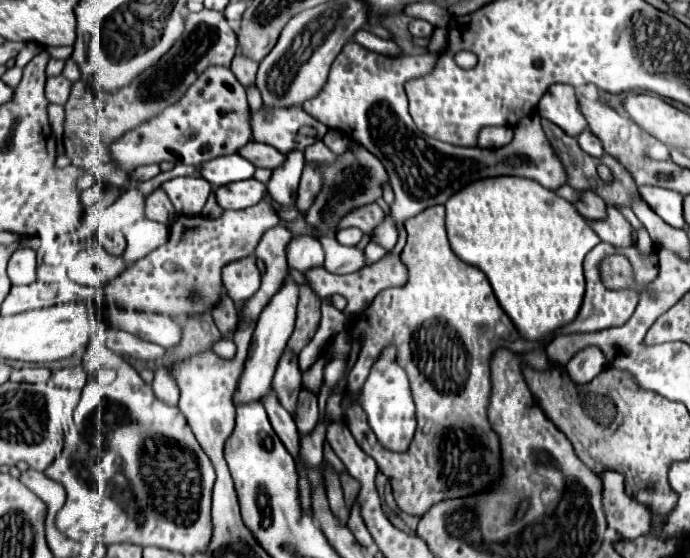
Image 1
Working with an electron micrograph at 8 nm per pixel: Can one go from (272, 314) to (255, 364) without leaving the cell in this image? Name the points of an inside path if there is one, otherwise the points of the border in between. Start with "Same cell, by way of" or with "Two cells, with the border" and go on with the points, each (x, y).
Same cell, by way of (262, 344)

